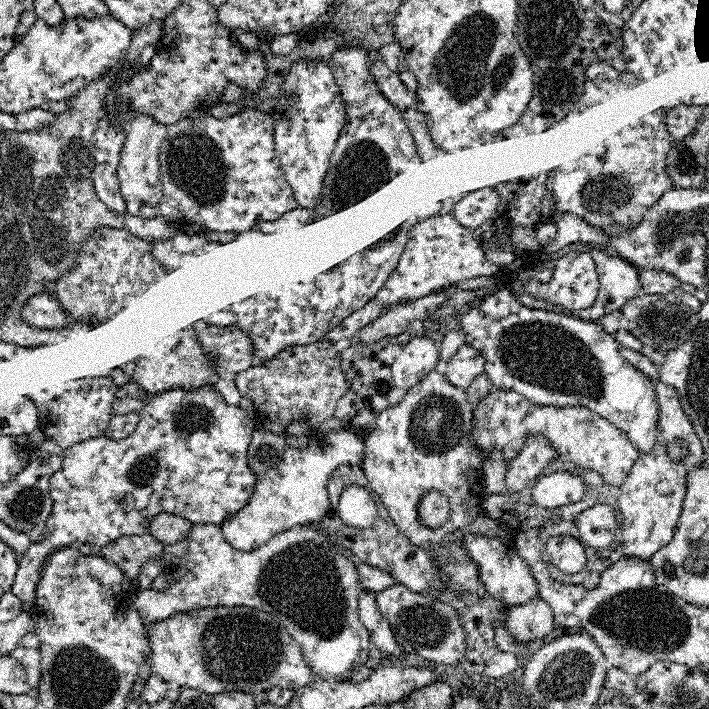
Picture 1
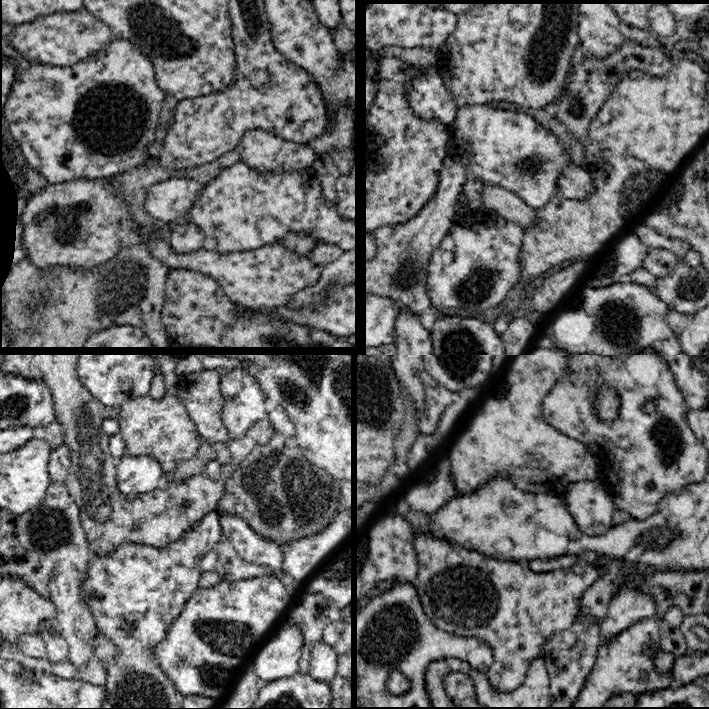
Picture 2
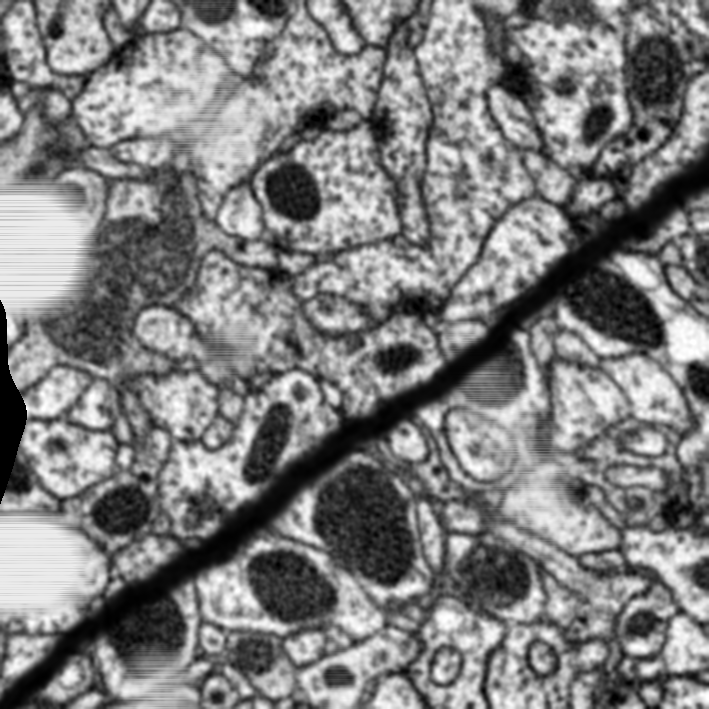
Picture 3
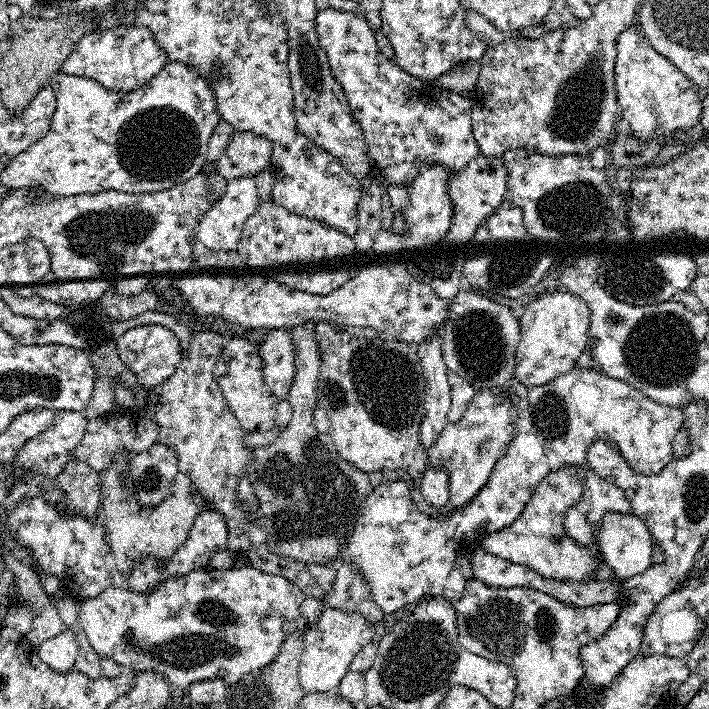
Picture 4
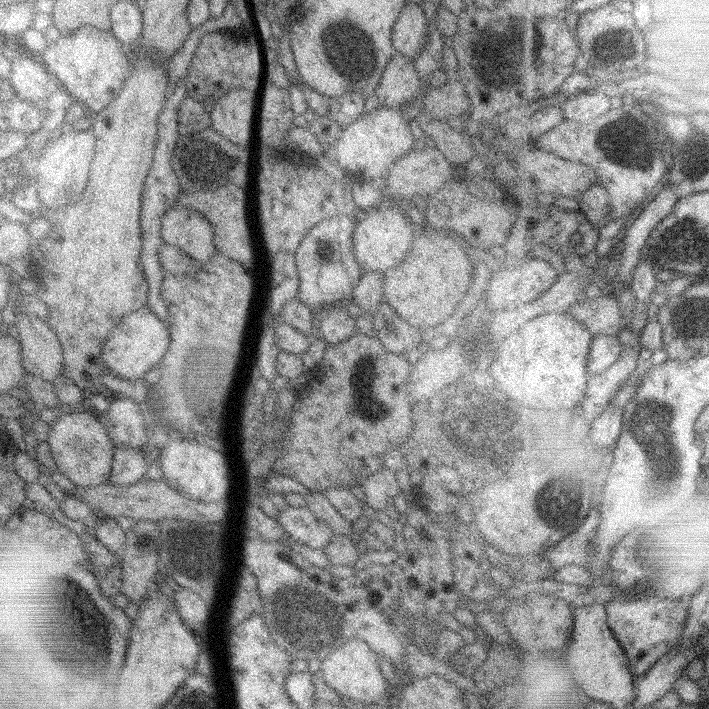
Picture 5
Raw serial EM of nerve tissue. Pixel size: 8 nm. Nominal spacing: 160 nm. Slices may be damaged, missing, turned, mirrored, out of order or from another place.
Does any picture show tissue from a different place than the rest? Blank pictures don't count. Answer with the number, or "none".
5

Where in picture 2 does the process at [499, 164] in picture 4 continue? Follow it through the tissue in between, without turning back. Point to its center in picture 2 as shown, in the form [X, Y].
[400, 270]

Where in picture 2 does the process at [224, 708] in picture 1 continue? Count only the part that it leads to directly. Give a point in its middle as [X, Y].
[278, 658]

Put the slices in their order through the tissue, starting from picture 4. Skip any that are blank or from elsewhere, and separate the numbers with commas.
4, 2, 3, 1

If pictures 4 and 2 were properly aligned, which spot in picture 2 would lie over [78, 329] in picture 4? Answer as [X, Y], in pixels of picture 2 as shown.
[42, 337]

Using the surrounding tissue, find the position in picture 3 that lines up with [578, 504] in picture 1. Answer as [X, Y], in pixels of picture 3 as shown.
[648, 459]

